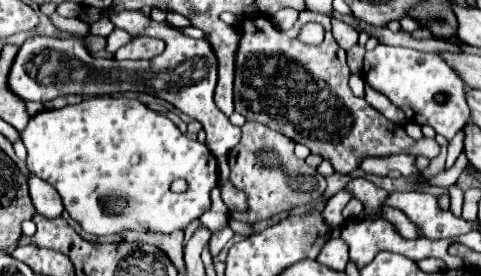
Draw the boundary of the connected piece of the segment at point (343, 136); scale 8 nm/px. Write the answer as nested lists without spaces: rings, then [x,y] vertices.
[[[322,16],[322,26],[326,28],[326,38],[320,46],[306,46],[296,36],[298,30],[290,28],[288,32],[274,28],[262,30],[256,28],[256,20],[242,20],[236,24],[240,32],[240,42],[236,48],[236,72],[234,72],[234,108],[246,120],[260,122],[272,130],[282,132],[294,142],[300,142],[310,148],[312,154],[320,154],[328,160],[336,172],[348,174],[358,168],[360,160],[366,156],[390,156],[390,154],[410,154],[410,156],[426,156],[436,158],[440,154],[440,146],[434,138],[414,140],[406,134],[404,126],[386,120],[380,112],[376,112],[364,98],[356,98],[348,86],[350,68],[346,64],[346,52],[336,44],[330,32],[330,20]]]

